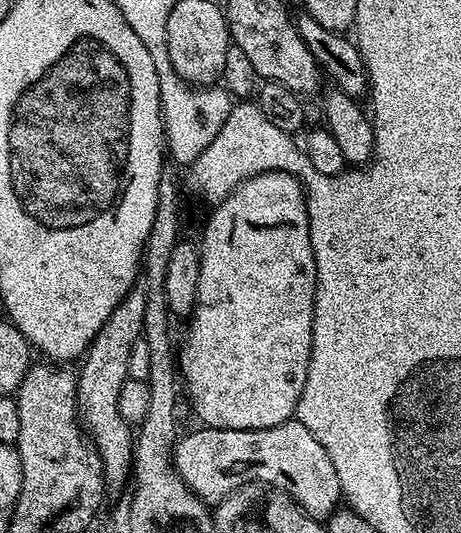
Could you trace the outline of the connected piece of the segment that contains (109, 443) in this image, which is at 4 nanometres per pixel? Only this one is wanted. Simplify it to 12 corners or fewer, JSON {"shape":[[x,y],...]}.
{"shape":[[146,295],[114,307],[78,369],[76,410],[105,482],[134,469],[134,429],[120,414]]}

